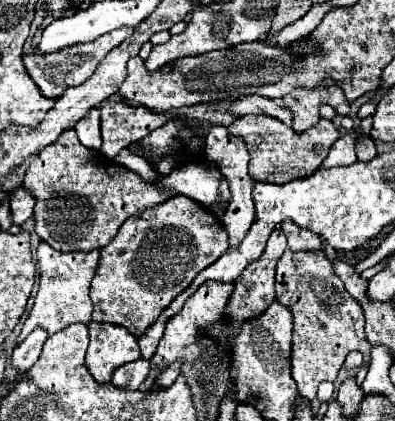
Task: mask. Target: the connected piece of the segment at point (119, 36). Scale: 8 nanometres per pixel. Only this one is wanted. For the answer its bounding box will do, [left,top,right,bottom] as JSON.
[23,28,133,98]

